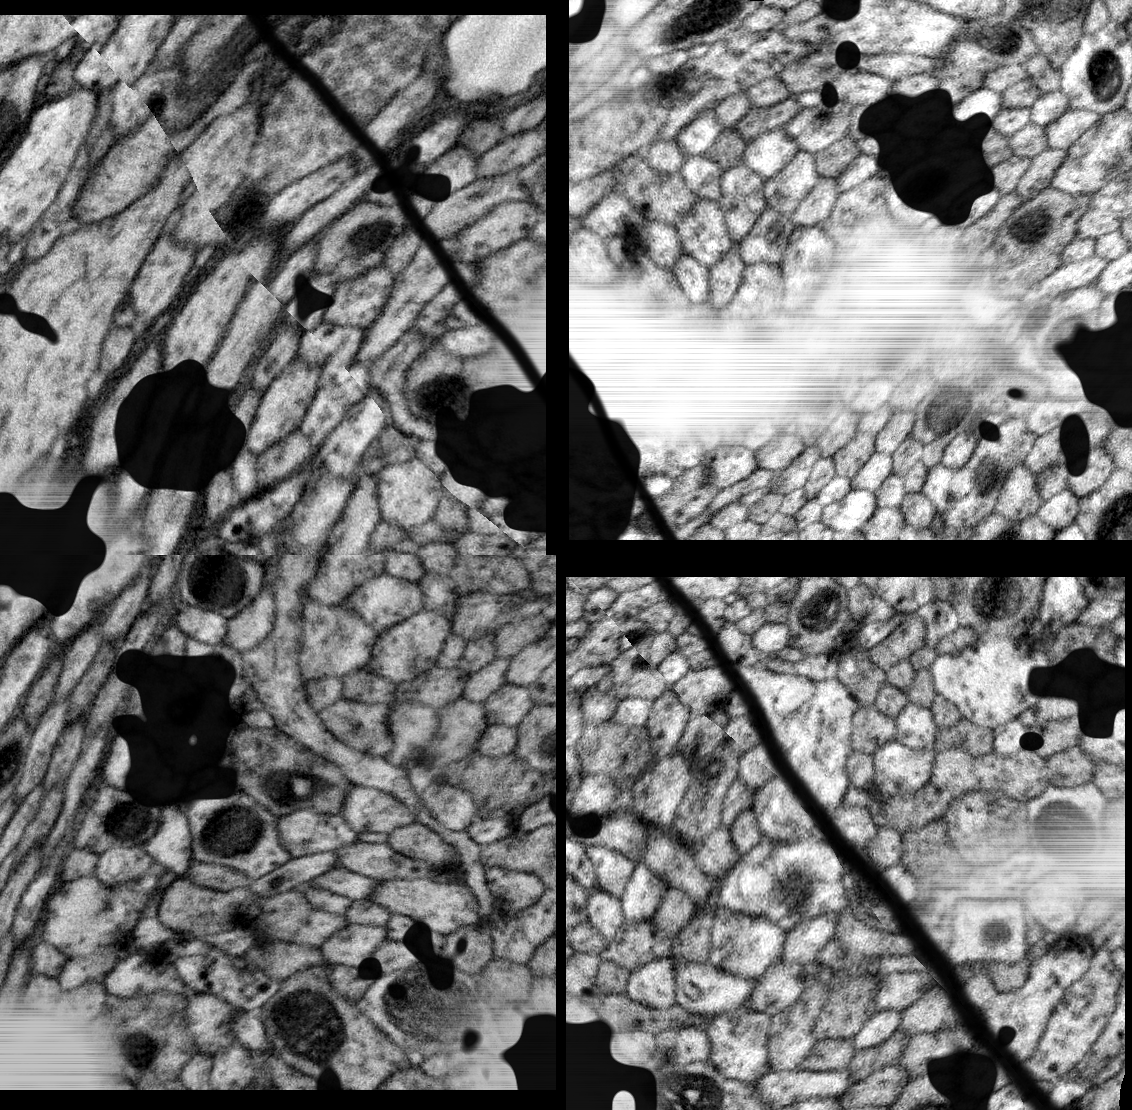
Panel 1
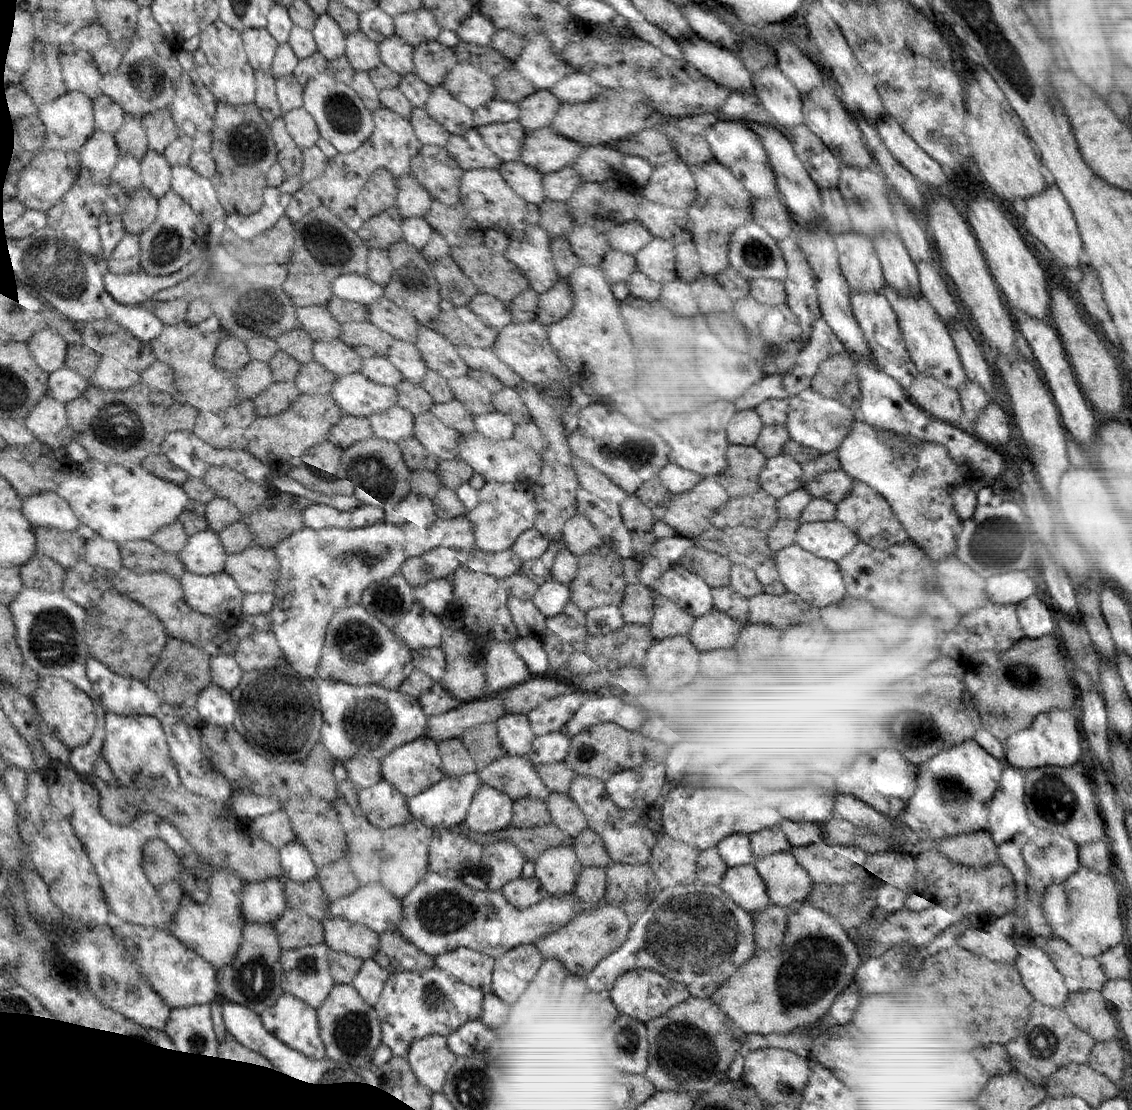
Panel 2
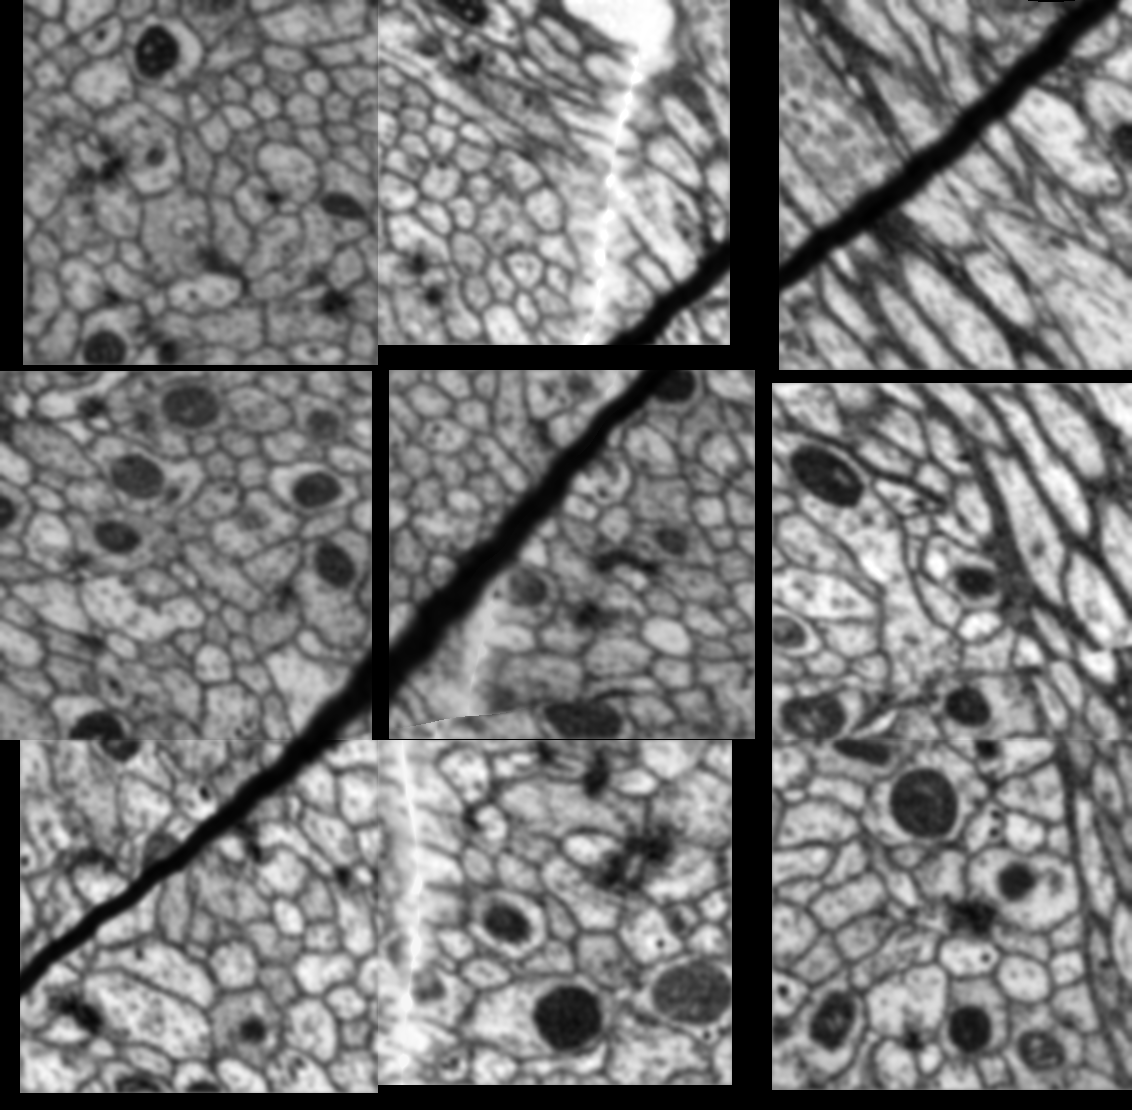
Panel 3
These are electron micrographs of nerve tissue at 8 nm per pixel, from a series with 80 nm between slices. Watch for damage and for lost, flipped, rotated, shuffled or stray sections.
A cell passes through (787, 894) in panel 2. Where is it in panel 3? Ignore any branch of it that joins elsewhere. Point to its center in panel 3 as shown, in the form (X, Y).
(790, 933)

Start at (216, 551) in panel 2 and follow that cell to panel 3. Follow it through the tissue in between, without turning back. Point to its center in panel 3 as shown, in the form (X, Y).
(212, 664)

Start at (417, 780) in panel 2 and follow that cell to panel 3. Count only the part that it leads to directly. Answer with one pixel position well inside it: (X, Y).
(355, 799)

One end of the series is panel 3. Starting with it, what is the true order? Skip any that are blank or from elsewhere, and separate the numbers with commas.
3, 1, 2

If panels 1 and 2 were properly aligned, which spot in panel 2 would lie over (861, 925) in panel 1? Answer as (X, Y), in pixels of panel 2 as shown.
(308, 754)

